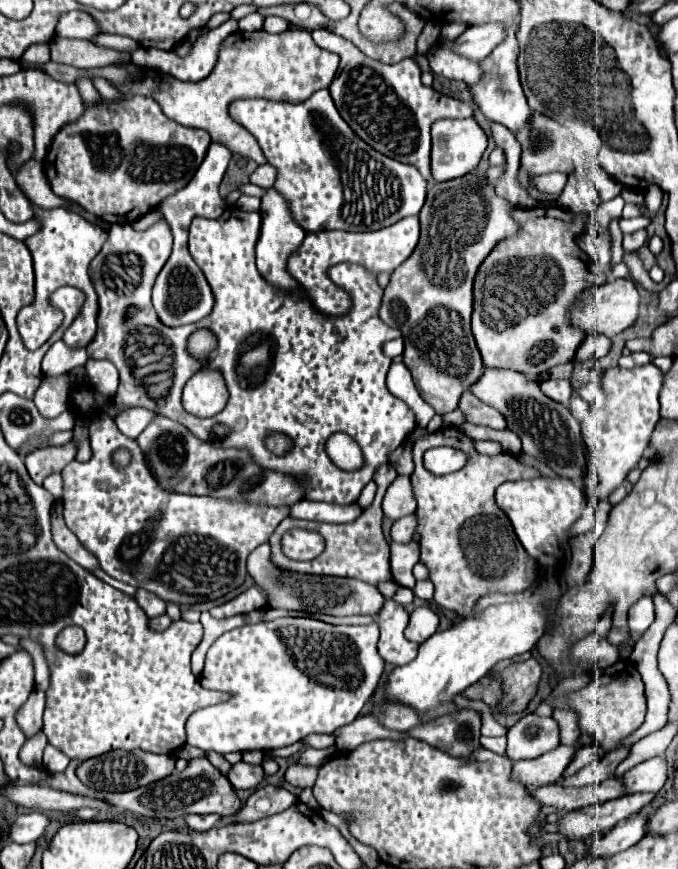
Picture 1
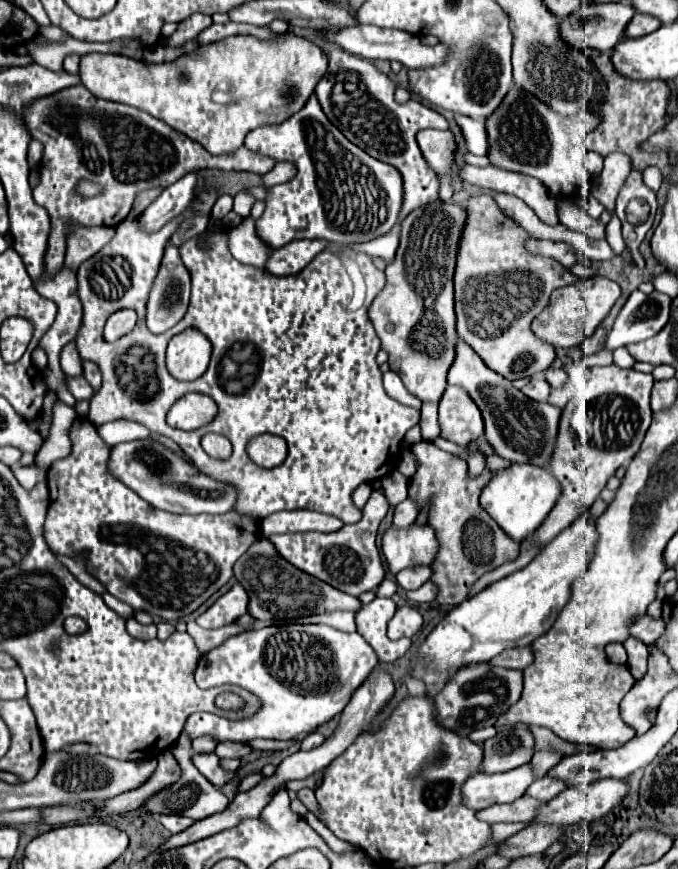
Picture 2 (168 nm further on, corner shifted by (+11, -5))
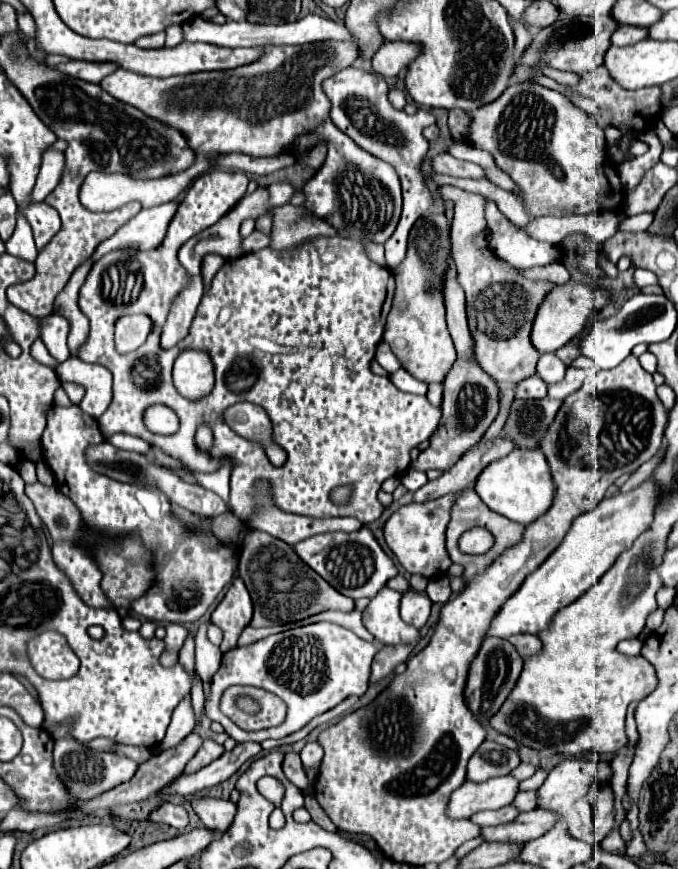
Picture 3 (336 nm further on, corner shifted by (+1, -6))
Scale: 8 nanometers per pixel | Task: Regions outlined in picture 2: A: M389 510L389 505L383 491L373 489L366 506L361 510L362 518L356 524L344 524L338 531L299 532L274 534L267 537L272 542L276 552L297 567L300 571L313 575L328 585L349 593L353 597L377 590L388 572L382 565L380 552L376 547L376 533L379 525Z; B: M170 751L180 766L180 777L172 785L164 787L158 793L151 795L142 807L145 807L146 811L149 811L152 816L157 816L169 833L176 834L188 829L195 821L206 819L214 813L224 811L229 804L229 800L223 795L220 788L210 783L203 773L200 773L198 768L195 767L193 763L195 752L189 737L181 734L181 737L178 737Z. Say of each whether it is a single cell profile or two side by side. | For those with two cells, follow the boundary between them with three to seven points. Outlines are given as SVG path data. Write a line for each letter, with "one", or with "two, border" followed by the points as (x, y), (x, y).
A: one
B: two, border (158, 817), (161, 814), (182, 814), (194, 821)

